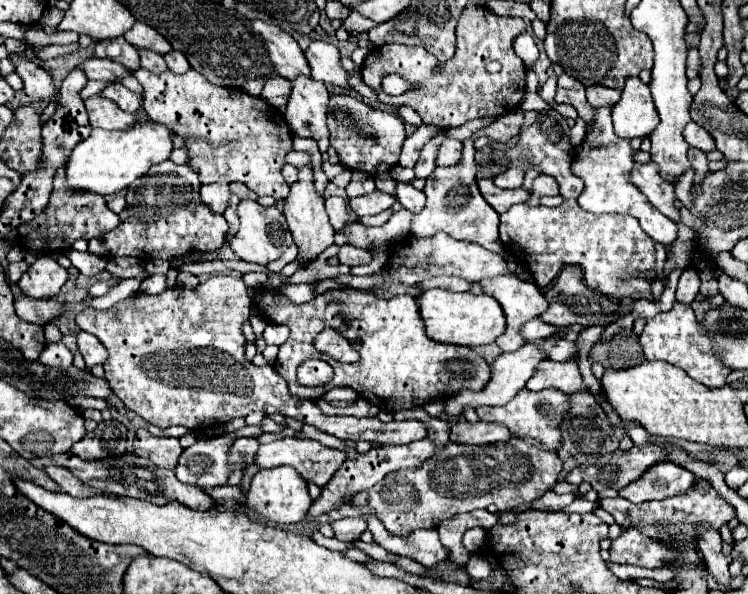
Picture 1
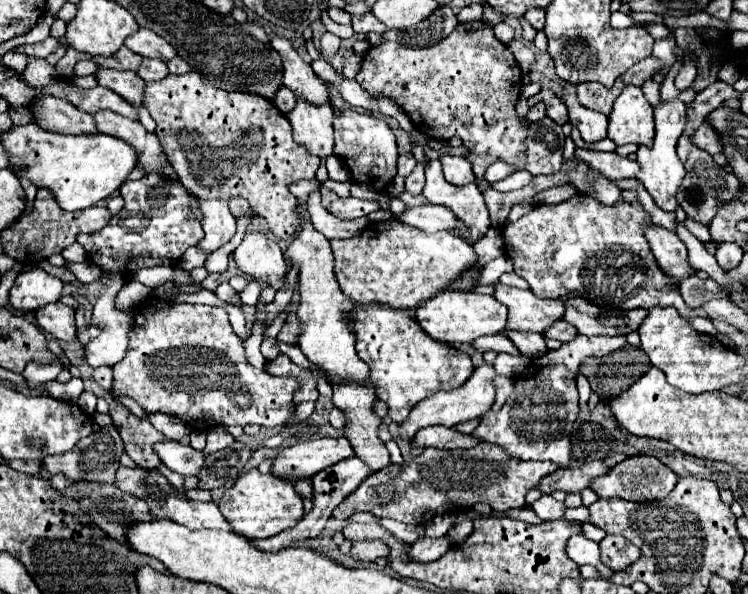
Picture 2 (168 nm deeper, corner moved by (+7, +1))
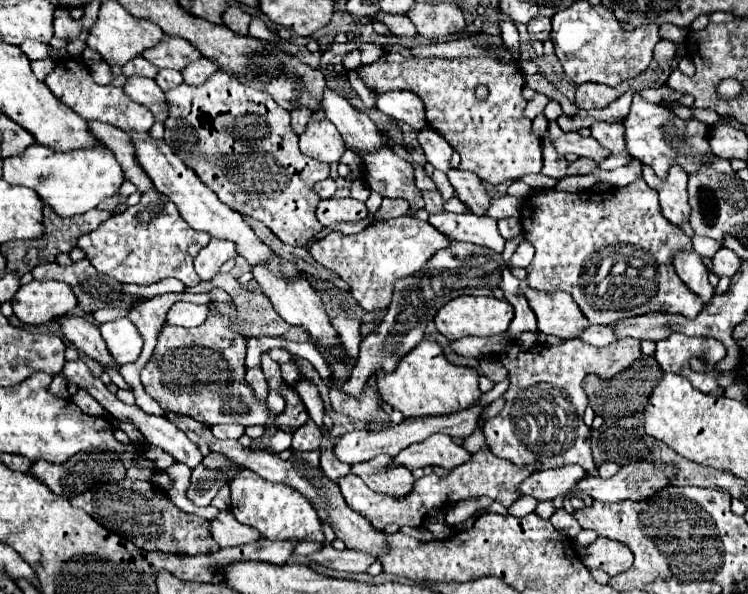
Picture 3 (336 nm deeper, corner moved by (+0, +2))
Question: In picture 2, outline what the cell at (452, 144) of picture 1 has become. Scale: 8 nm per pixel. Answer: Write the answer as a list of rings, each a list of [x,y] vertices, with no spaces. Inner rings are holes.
[[[441,154],[439,160],[443,164],[443,174],[445,174],[447,182],[461,186],[461,184],[469,184],[475,180],[473,170],[471,170],[471,162],[465,156]]]

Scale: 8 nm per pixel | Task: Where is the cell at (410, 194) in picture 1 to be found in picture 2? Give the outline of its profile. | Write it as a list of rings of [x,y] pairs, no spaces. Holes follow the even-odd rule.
[[[423,204],[423,206],[409,206],[399,220],[403,224],[411,224],[417,226],[425,232],[439,232],[439,230],[459,230],[459,234],[463,234],[461,224],[457,224],[457,218],[441,206],[433,206],[433,204]]]

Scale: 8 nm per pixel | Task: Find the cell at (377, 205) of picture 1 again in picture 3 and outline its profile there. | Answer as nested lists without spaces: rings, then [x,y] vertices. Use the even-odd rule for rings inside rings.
[[[352,197],[322,199],[318,203],[318,209],[316,209],[316,217],[324,227],[330,227],[330,225],[334,225],[338,221],[360,221],[366,215],[368,215],[366,205],[352,199]]]

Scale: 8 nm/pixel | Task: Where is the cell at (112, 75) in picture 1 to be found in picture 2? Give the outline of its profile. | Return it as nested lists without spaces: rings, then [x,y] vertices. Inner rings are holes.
[[[99,66],[95,72],[95,78],[97,78],[99,86],[105,86],[105,88],[117,92],[129,104],[141,104],[145,82],[135,72],[121,72],[121,70],[111,70],[111,68]]]

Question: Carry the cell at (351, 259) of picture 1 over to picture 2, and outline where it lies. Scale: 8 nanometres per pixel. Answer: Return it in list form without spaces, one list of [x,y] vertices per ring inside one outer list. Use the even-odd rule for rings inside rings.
[[[397,218],[371,222],[359,236],[349,240],[331,240],[335,254],[335,278],[345,296],[357,304],[393,304],[409,310],[425,300],[445,292],[463,272],[477,264],[471,244],[451,232],[427,234],[415,226],[399,224]]]

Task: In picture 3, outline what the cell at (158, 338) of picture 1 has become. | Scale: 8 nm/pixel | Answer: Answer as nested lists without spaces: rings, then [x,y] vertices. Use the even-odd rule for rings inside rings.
[[[212,311],[208,319],[194,327],[162,327],[152,359],[142,369],[146,393],[164,409],[188,415],[206,425],[236,423],[242,427],[264,425],[270,417],[266,403],[258,403],[250,385],[244,381],[246,339],[230,327],[228,315]]]

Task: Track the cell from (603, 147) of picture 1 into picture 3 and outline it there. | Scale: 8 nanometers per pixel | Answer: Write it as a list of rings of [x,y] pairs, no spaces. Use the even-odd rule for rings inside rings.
[[[696,251],[676,255],[674,267],[676,267],[678,277],[686,283],[686,287],[692,293],[700,295],[700,299],[704,303],[708,303],[712,299],[714,287],[708,283],[708,269],[706,269],[706,265],[702,263],[702,259],[700,259],[700,255]]]

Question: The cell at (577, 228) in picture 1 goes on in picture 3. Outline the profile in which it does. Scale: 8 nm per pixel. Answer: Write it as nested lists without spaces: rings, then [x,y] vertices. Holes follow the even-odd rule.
[[[642,177],[626,187],[612,187],[610,191],[538,191],[524,199],[522,227],[524,237],[536,247],[534,261],[528,267],[528,285],[538,291],[562,289],[570,293],[590,323],[610,325],[646,313],[680,313],[694,319],[698,311],[704,309],[702,299],[688,291],[672,265],[676,253],[692,251],[692,241],[680,227],[660,215],[656,191],[652,191]]]

